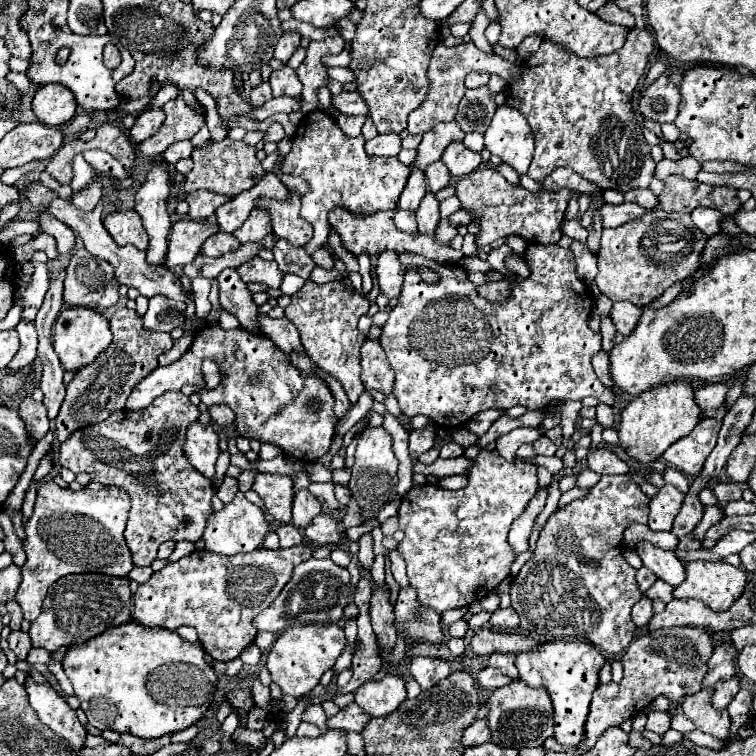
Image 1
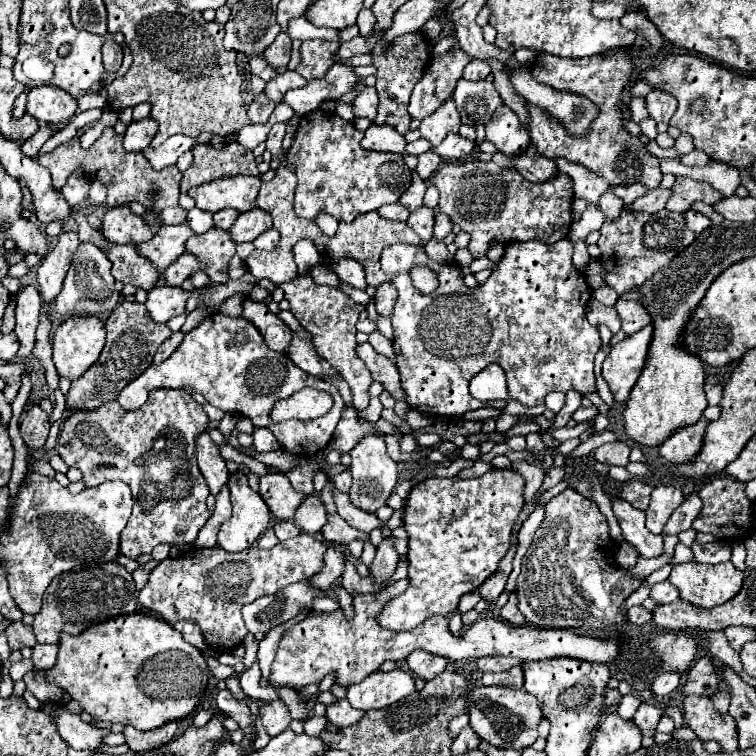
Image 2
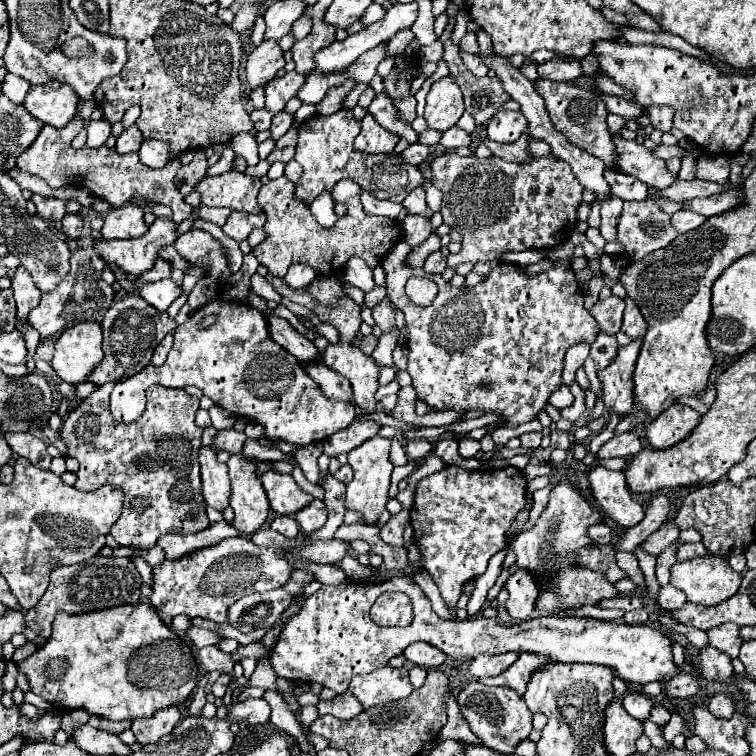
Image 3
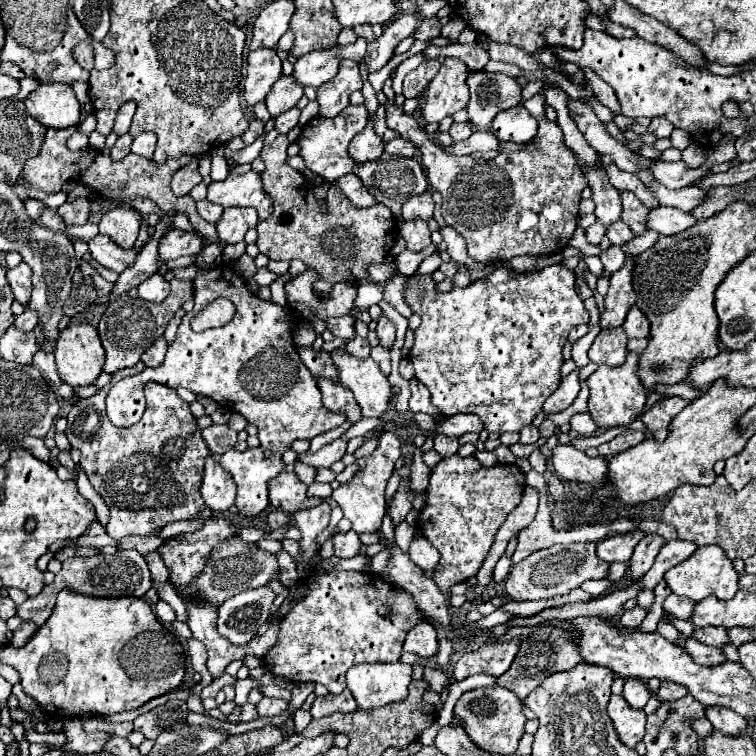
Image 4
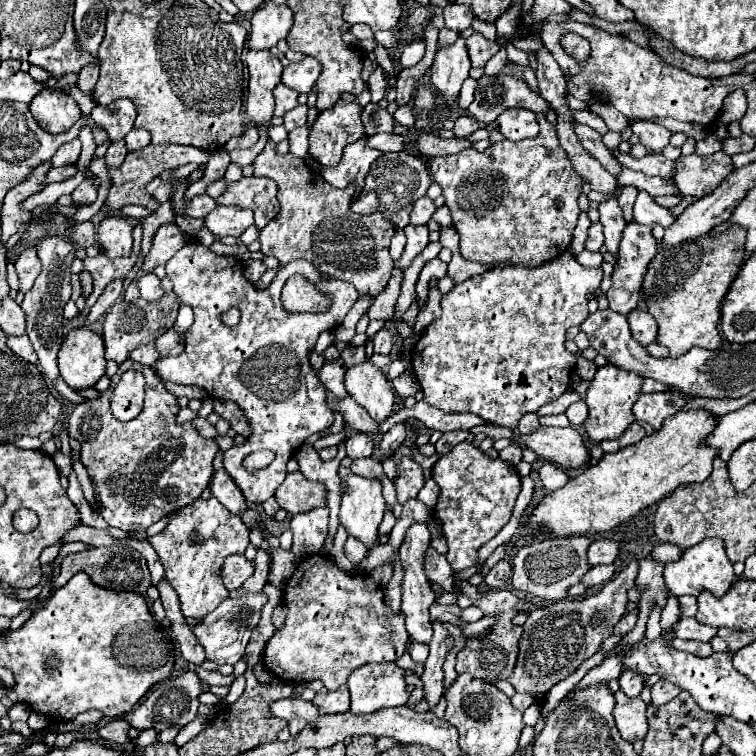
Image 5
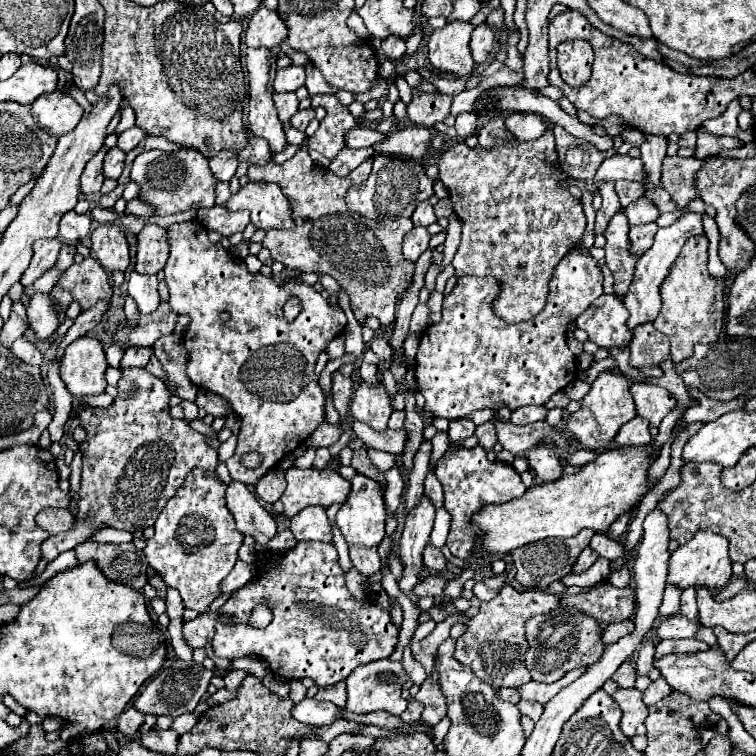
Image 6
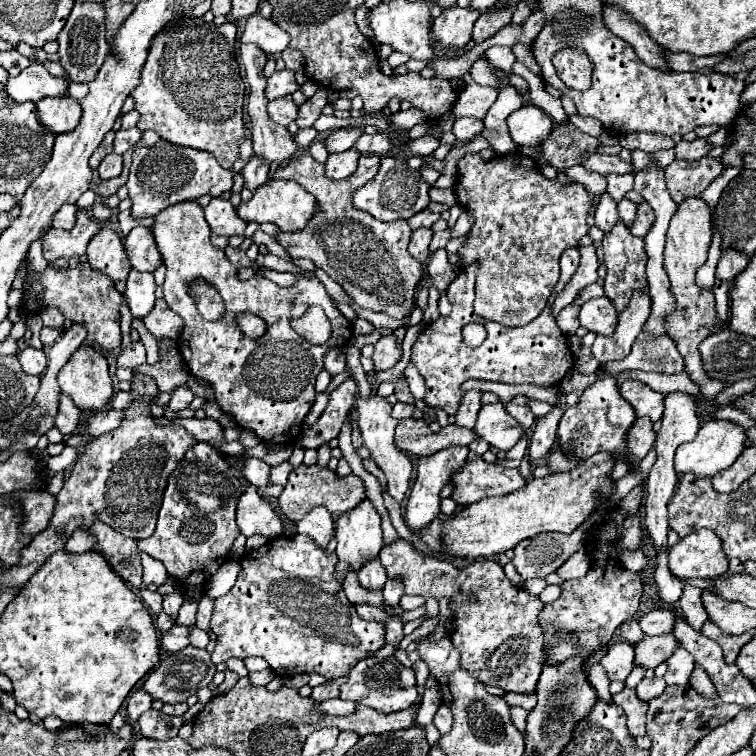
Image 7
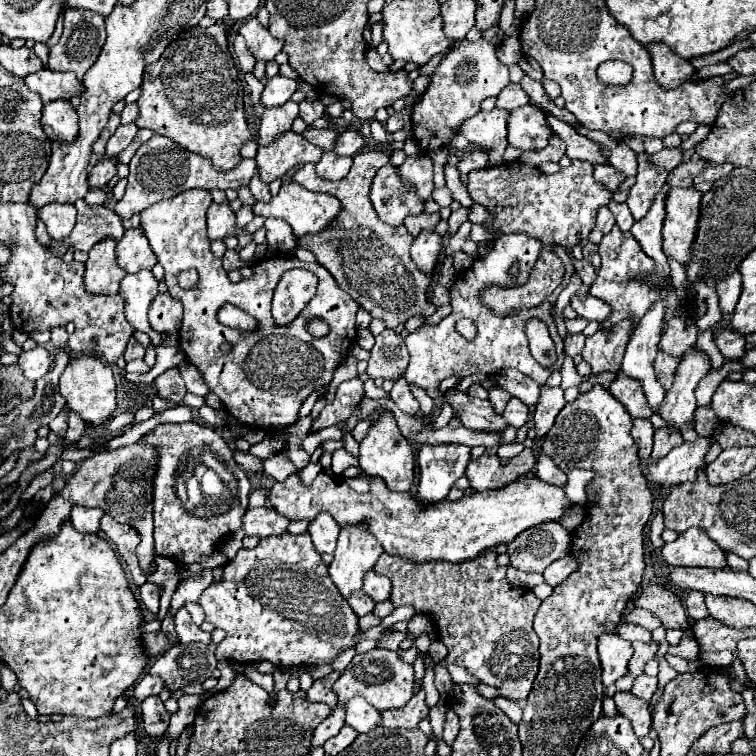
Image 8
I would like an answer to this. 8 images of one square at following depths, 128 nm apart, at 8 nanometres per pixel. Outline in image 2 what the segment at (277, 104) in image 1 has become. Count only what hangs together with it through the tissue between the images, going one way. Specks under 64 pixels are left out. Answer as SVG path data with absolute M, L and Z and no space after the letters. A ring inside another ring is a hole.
M336 62L332 64L332 68L328 68L326 76L322 76L320 80L308 80L304 88L286 92L284 102L290 104L296 114L304 116L316 110L324 100L338 100L346 92L354 90L362 80L354 70L356 70L354 66Z

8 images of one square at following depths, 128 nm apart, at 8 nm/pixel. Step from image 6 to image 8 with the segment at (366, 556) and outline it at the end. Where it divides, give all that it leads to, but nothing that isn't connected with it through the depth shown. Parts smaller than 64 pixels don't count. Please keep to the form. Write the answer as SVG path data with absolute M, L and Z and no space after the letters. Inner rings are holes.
M368 572L364 578L362 590L374 600L374 602L386 602L390 598L390 580L386 576L380 576L376 572Z

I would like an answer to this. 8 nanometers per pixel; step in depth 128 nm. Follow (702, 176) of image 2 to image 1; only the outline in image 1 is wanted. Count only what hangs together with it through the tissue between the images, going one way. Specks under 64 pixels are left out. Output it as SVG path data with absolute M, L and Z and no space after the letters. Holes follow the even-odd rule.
M686 156L680 160L666 160L664 158L662 162L658 162L654 176L658 180L666 180L668 176L682 176L682 178L694 180L698 172L700 172L700 162L694 160L692 156Z

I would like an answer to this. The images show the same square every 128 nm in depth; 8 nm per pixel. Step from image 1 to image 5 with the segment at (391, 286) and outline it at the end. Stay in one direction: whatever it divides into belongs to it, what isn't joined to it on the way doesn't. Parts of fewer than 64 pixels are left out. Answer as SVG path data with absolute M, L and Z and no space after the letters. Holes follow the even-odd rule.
M382 328L374 338L372 338L372 344L374 344L374 352L378 354L392 354L392 346L394 346L394 334L390 328Z

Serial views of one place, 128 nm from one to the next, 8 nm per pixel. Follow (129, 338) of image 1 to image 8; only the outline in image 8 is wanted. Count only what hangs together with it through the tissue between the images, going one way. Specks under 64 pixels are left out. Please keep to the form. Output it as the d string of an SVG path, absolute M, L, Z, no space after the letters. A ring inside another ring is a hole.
M168 292L158 294L148 310L150 326L156 332L178 332L182 324L182 304Z

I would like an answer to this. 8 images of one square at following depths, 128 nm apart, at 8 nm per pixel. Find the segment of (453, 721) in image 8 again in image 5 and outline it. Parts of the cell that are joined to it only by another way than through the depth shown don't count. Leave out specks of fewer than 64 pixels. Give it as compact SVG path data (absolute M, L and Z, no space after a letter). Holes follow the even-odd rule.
M434 620L432 626L434 626L434 636L430 640L430 656L428 656L428 660L424 664L424 672L420 676L420 680L424 684L424 698L428 700L430 710L440 702L442 692L444 692L442 664L444 664L444 658L448 654L448 648L444 644L444 638L448 636L446 628L438 620Z

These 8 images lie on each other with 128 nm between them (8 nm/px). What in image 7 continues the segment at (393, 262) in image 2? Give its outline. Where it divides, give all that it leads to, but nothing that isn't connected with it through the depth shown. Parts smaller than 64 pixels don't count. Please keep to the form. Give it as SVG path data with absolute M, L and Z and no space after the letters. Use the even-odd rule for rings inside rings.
M568 248L568 250L562 252L562 256L560 256L560 272L562 272L562 276L560 276L560 282L554 286L554 296L568 284L570 276L576 272L578 262L580 262L578 248ZM480 264L464 266L454 282L448 286L446 296L452 304L452 312L436 322L428 324L418 340L412 346L410 360L426 380L426 396L424 402L428 406L440 406L446 414L456 414L462 390L460 384L468 378L480 380L496 380L508 384L538 384L538 386L554 386L558 384L564 374L574 368L574 356L568 348L564 332L558 328L554 316L550 314L550 306L540 312L532 324L520 328L506 328L502 324L490 324L482 316L476 316L472 302L474 302L474 282ZM468 322L478 322L486 328L488 336L478 348L468 348L460 336L460 328Z

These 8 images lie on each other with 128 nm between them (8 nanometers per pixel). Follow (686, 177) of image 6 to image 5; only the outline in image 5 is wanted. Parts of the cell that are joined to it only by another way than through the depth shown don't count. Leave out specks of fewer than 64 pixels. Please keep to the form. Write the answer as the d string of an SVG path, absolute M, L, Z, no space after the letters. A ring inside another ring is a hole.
M618 150L614 152L614 156L618 158L620 164L632 168L632 170L640 170L640 172L648 172L648 176L664 176L664 180L672 180L672 172L676 162L668 160L664 154L648 154L640 160L634 160L628 154L618 154Z

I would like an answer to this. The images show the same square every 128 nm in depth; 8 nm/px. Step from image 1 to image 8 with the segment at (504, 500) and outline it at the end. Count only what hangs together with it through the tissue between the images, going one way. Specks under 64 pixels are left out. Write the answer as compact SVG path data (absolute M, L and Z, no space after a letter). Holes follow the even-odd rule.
M524 448L518 456L510 458L508 464L500 464L500 456L480 456L476 460L470 460L466 468L466 478L470 480L472 490L490 490L498 484L510 484L532 470L536 464L536 456L532 448Z

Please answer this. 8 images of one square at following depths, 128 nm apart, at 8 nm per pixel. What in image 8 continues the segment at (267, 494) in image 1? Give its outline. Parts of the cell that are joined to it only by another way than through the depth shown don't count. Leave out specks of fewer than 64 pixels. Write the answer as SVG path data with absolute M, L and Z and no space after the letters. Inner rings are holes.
M320 472L310 486L304 486L296 474L290 474L284 482L274 482L268 490L268 504L290 520L310 522L320 512L328 512L342 528L366 524L386 554L422 564L436 560L462 562L498 544L508 544L524 528L560 520L564 508L572 502L566 498L564 488L550 486L538 476L520 478L504 488L488 492L468 492L458 500L444 498L440 504L426 506L420 504L412 492L392 492L380 476L364 474L338 484L330 474Z

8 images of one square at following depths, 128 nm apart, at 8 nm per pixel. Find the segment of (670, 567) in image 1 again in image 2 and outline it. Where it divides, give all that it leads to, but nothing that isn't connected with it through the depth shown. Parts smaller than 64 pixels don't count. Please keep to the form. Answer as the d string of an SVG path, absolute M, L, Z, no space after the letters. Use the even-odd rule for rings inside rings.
M612 496L612 510L618 518L618 524L622 528L624 538L638 550L642 558L654 558L662 554L662 536L652 534L644 526L644 512L638 508L632 508L626 500Z

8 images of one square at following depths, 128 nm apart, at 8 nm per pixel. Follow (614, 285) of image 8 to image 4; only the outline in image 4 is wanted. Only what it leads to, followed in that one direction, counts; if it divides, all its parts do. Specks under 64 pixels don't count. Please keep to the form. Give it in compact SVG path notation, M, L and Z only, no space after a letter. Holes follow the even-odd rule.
M590 168L590 170L582 170L588 178L588 186L592 188L592 200L596 204L596 218L610 228L610 224L614 224L620 218L622 212L622 202L620 202L620 192L616 188L612 188L612 184L608 182L608 176L604 174L602 168Z

